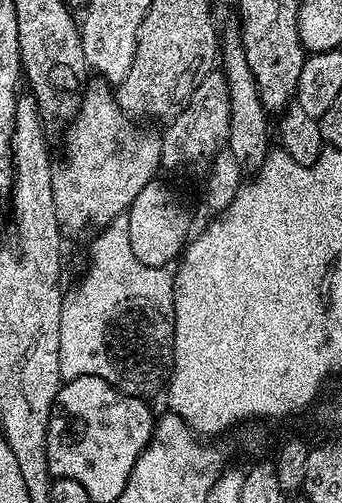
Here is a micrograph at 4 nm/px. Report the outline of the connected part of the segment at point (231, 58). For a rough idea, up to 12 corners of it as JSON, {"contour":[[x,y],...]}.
{"contour":[[238,35],[224,39],[228,149],[257,172],[269,149],[267,118]]}

